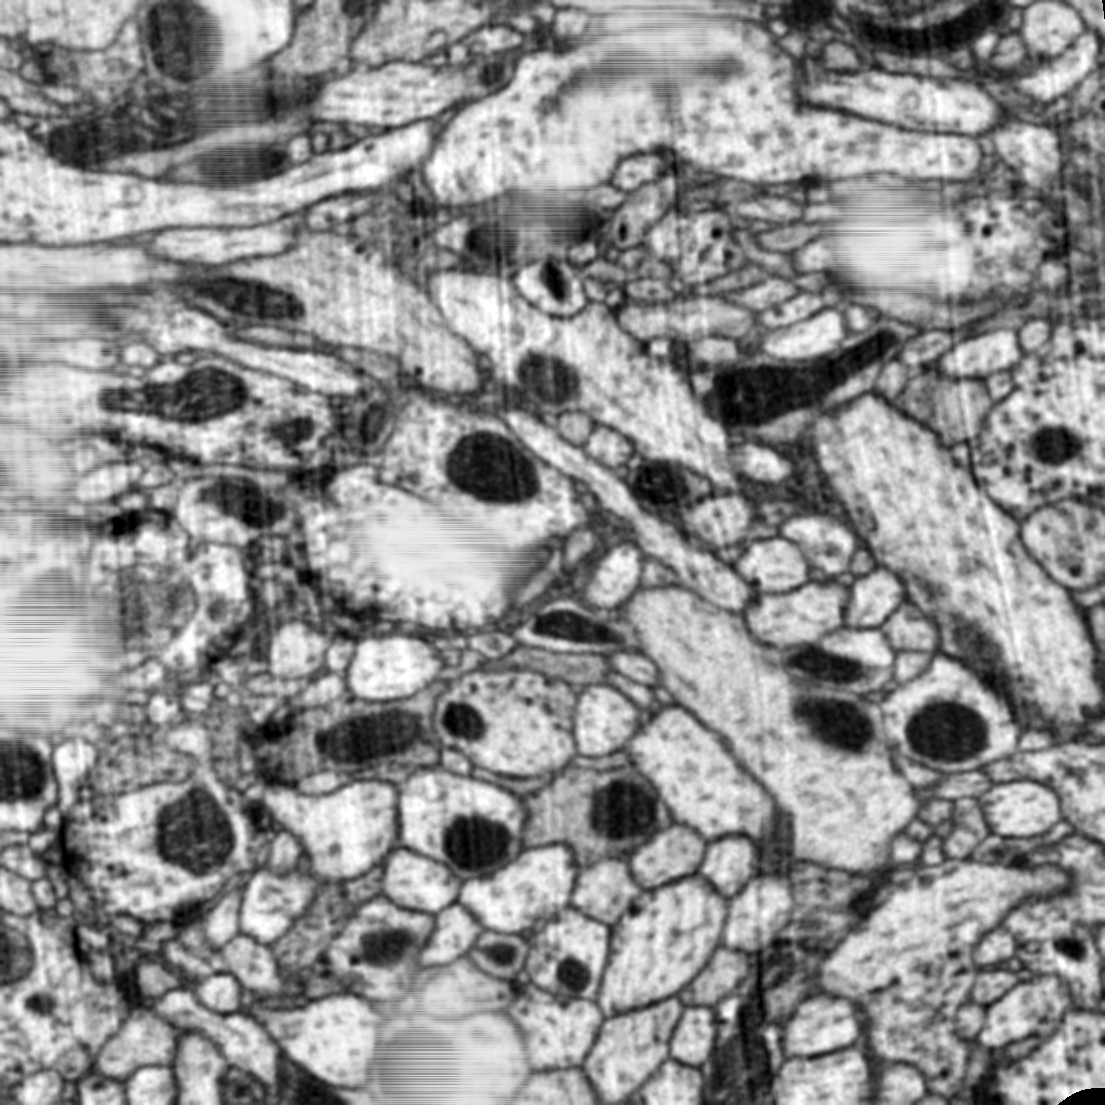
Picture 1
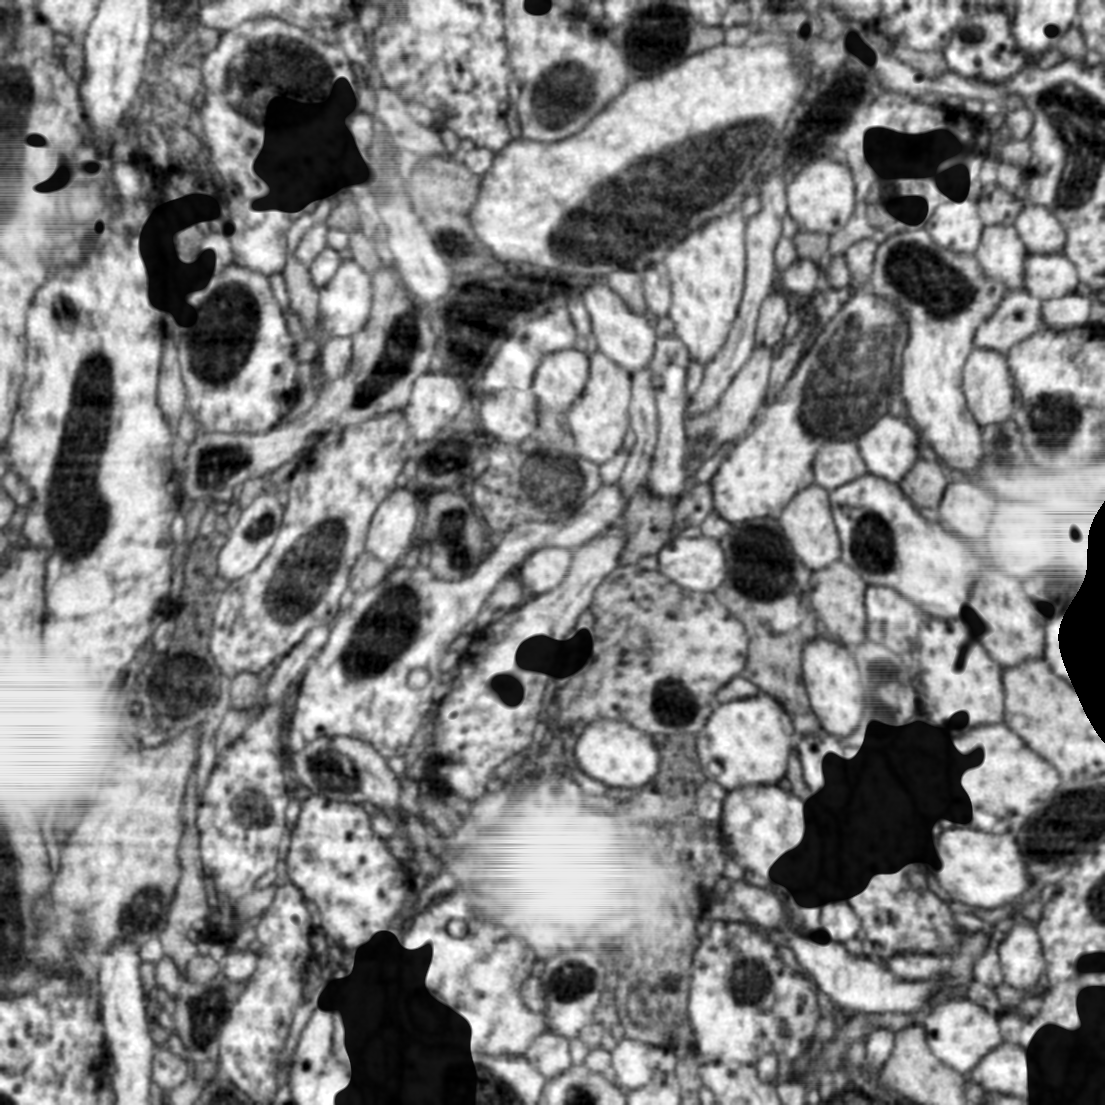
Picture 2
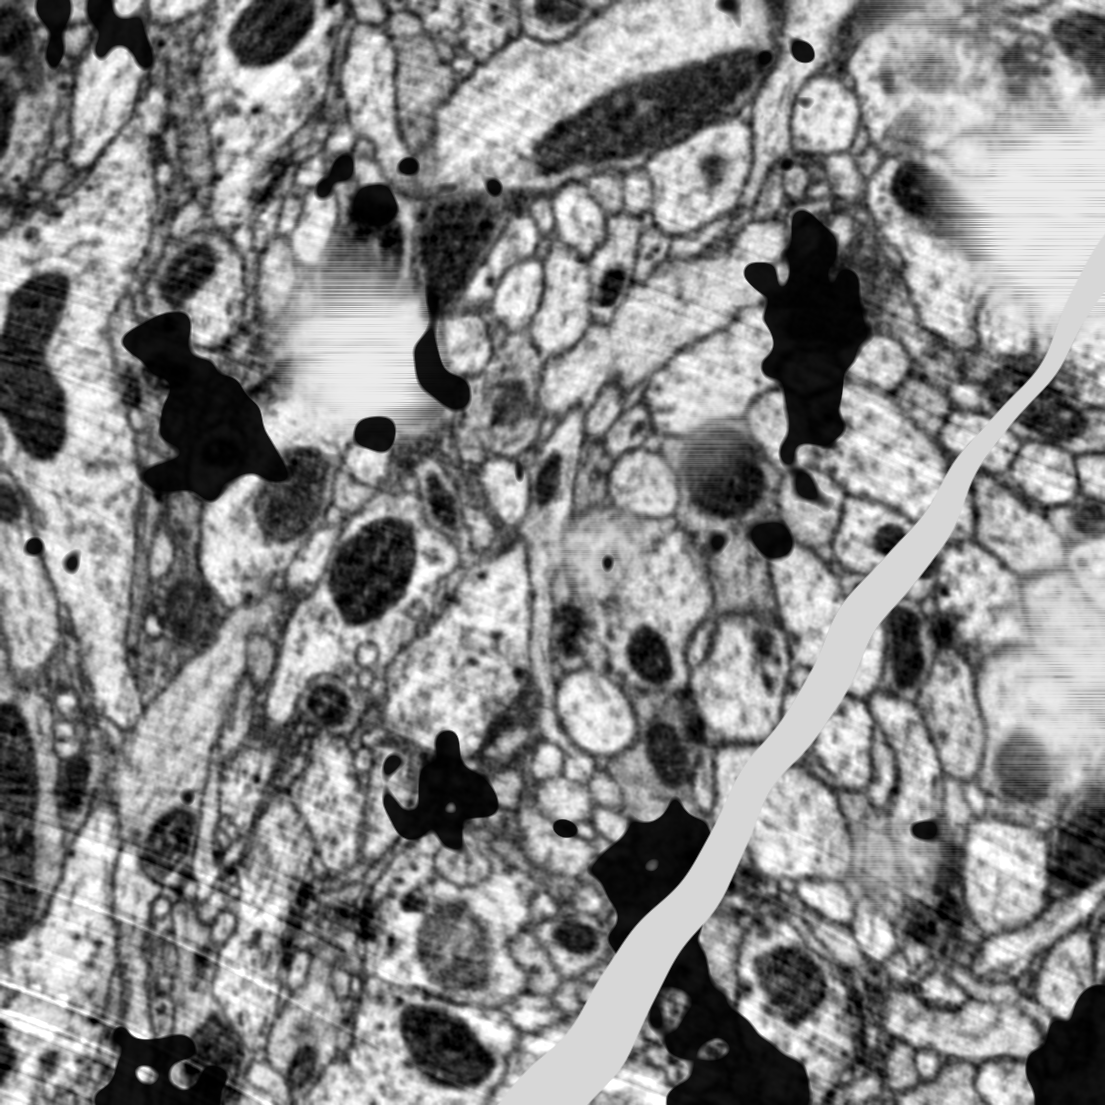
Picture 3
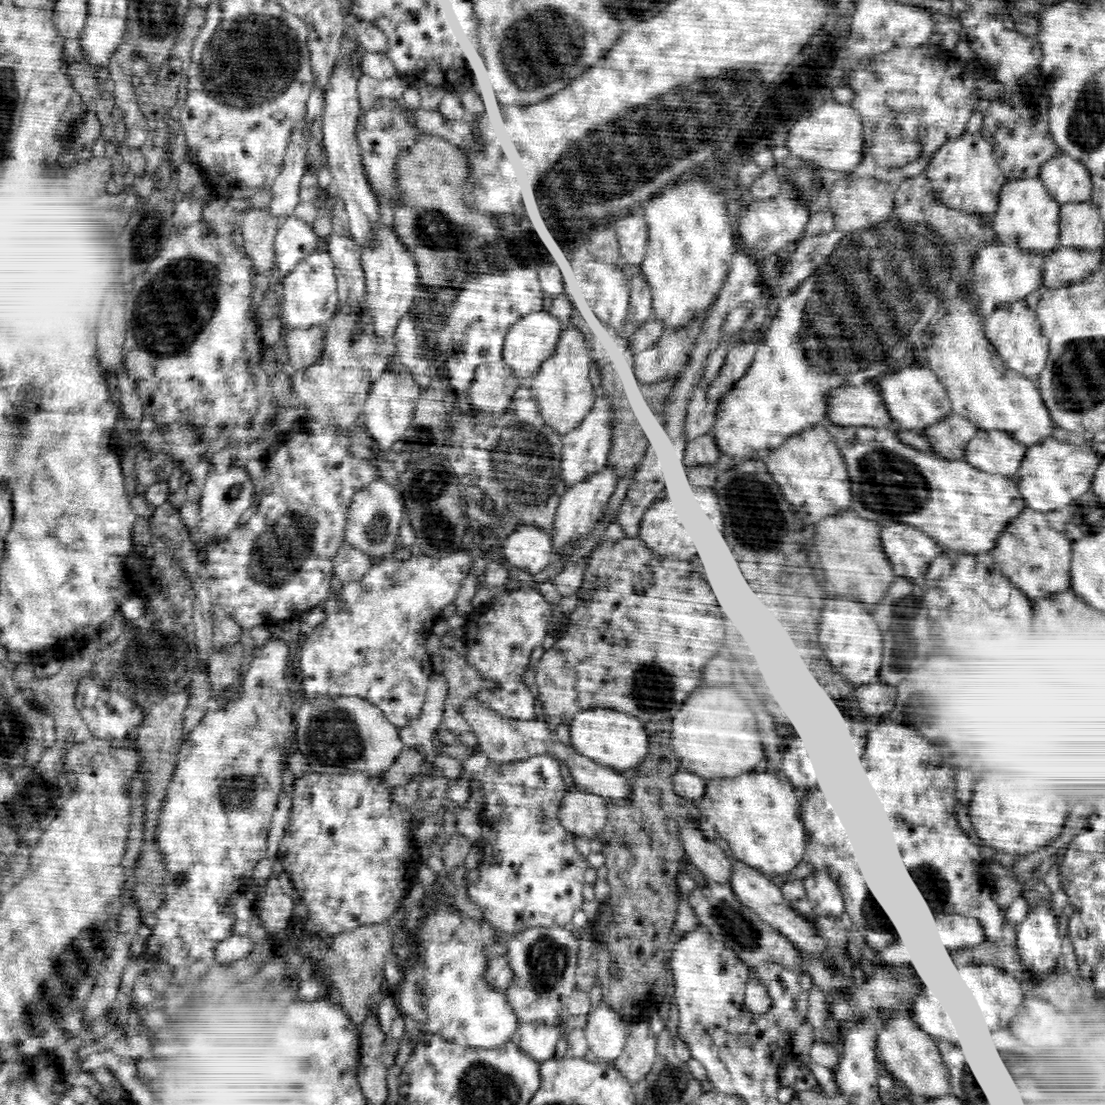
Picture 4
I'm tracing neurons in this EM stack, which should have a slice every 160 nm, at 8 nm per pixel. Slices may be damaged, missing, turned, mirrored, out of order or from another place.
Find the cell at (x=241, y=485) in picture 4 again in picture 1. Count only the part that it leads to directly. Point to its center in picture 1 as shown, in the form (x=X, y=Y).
(x=555, y=288)

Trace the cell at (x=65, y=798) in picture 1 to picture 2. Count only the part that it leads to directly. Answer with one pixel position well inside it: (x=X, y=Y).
(x=635, y=1060)

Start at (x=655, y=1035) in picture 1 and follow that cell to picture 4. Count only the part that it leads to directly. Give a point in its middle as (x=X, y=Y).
(x=1033, y=557)

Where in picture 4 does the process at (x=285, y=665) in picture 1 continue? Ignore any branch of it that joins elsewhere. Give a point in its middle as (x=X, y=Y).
(x=583, y=814)

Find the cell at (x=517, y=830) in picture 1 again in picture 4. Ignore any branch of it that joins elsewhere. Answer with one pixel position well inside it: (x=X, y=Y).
(x=715, y=734)

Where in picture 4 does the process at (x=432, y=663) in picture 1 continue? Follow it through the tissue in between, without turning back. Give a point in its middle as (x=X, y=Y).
(x=612, y=737)

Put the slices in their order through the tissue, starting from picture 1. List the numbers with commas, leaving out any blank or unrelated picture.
1, 3, 2, 4

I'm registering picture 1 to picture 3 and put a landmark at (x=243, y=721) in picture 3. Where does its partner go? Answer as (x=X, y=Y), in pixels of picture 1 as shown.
(x=345, y=348)

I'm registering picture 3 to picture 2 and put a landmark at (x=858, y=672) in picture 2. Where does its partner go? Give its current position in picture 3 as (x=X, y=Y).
(x=840, y=594)

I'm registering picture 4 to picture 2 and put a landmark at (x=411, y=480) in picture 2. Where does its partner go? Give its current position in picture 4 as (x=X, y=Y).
(x=387, y=467)

